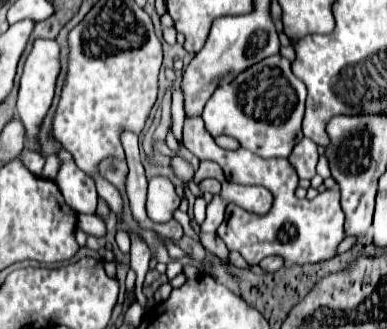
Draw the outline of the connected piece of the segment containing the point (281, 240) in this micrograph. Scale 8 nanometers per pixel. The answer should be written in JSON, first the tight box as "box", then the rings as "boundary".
{"box":[183,115,343,265],"boundary":[[[185,115],[183,125],[183,145],[187,147],[189,133],[189,149],[199,159],[211,159],[219,163],[225,173],[225,179],[239,185],[261,185],[273,193],[273,207],[267,215],[251,215],[249,211],[230,203],[225,210],[225,217],[219,226],[219,237],[225,241],[229,251],[237,251],[245,257],[247,263],[259,263],[269,255],[281,255],[285,263],[307,265],[331,259],[335,255],[335,247],[343,241],[343,209],[339,205],[339,189],[327,189],[319,193],[315,199],[297,199],[295,189],[299,185],[299,177],[287,159],[263,159],[247,149],[227,151],[219,147],[213,135],[205,129],[203,117]]]}

